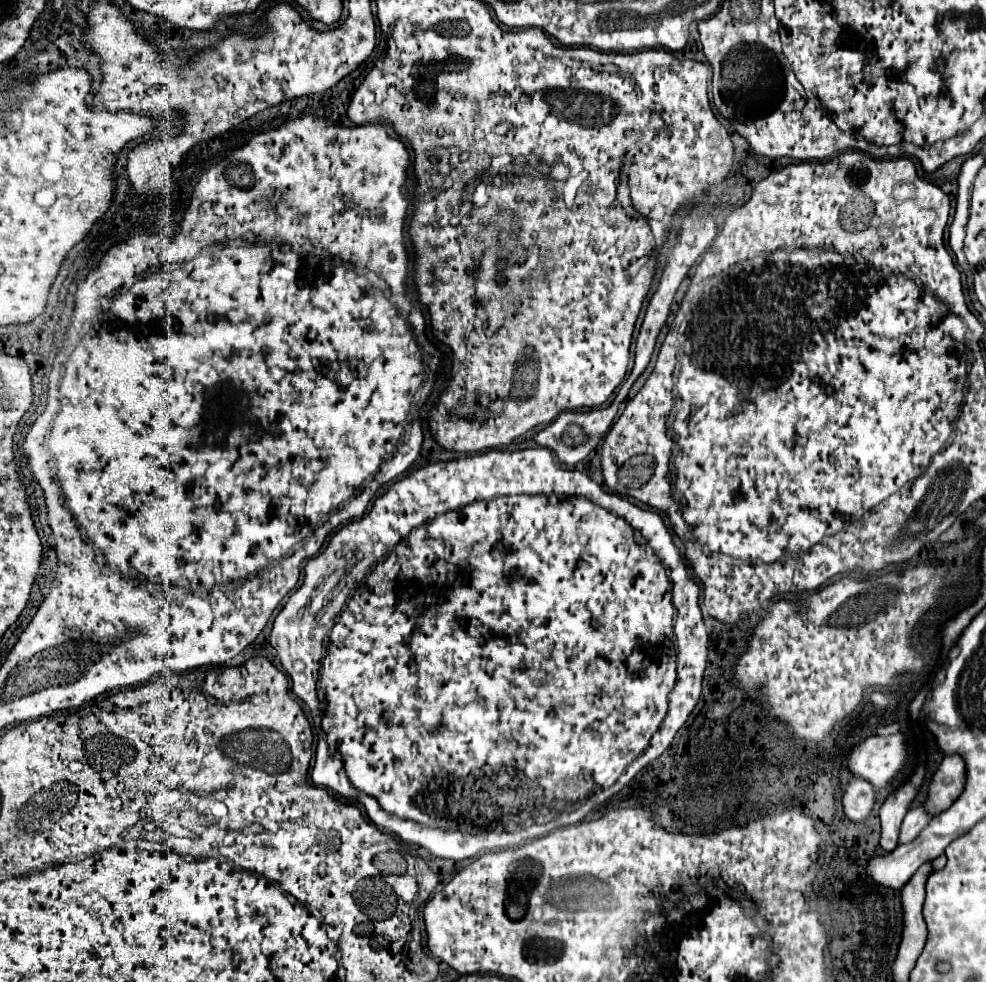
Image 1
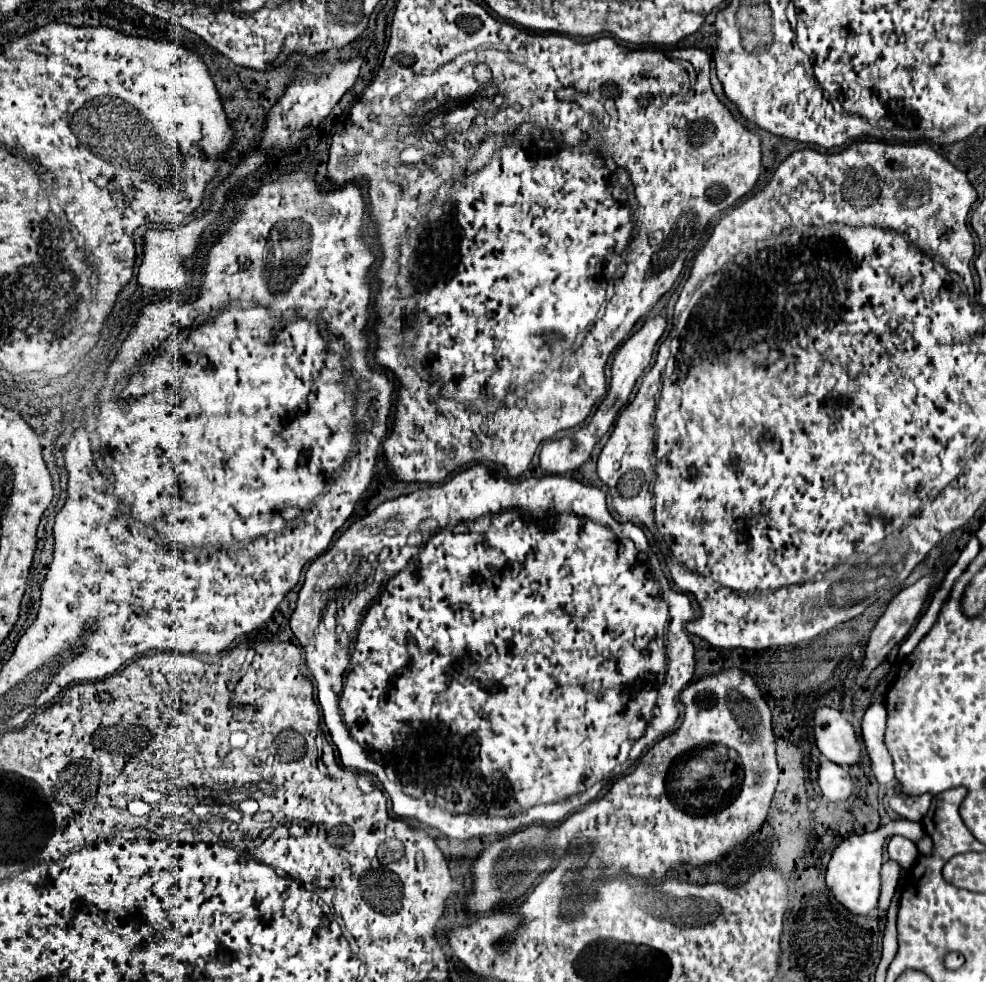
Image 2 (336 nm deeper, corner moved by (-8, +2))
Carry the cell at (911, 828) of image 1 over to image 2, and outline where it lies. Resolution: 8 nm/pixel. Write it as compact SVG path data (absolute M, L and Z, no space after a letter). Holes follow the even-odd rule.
M894 860L884 862L884 866L882 866L884 888L882 888L882 894L880 894L880 908L882 908L882 910L888 910L888 906L890 906L890 900L892 900L892 896L894 896L896 886L898 886L900 872L902 872L902 866L900 866L898 862L894 862Z

